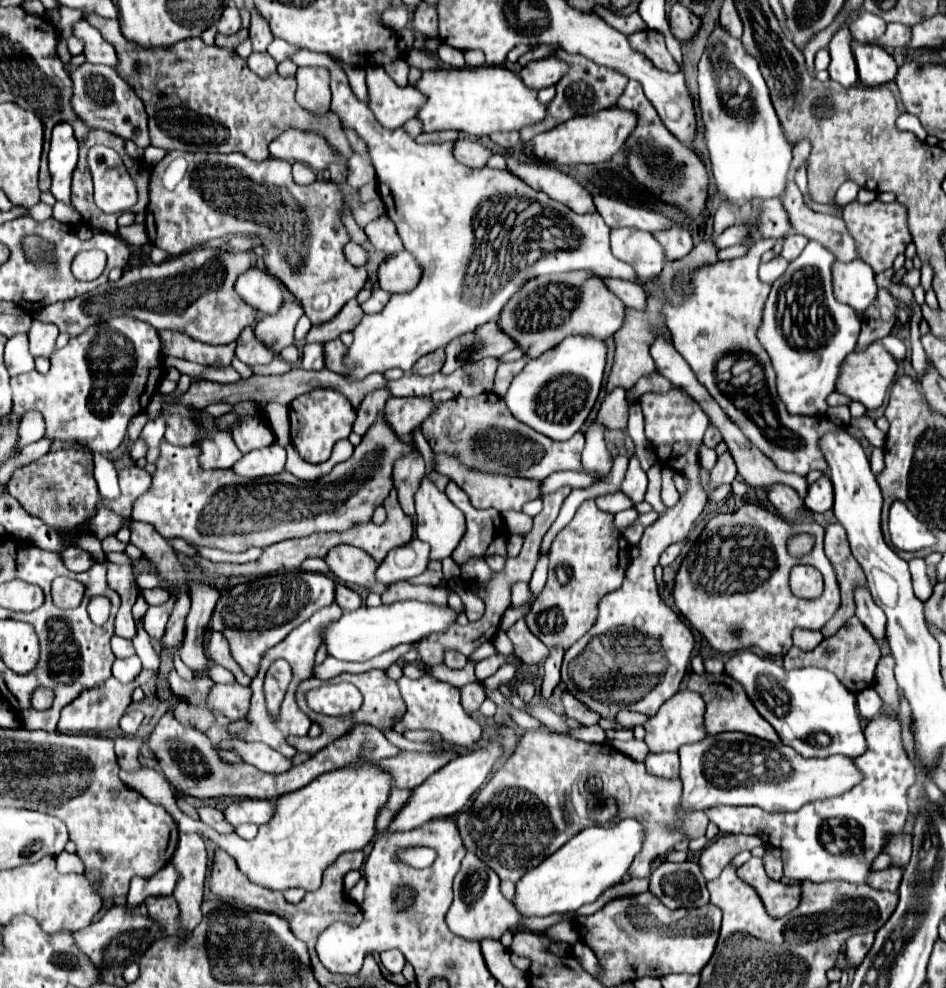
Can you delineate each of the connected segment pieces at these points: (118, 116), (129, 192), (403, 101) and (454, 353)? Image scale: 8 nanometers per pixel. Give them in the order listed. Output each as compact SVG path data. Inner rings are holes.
M85 62L71 74L71 80L73 80L71 102L79 118L83 118L93 128L103 128L125 140L133 140L139 148L149 146L149 128L147 128L147 114L143 102L113 68Z
M95 145L87 155L89 171L95 184L95 204L107 214L131 210L137 202L137 190L115 150Z
M371 66L367 70L367 88L371 100L369 108L385 128L403 126L407 120L415 118L427 102L427 96L413 86L395 86L379 66Z
M487 322L485 326L479 326L479 330L475 330L473 334L463 334L445 346L447 358L441 372L451 374L467 362L475 362L487 356L499 358L515 346L515 340L509 334L505 334L497 322Z

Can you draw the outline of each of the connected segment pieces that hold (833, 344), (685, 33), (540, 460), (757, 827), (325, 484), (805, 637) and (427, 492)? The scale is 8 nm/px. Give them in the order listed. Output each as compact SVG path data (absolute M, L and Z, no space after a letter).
M809 240L801 256L795 258L785 274L771 286L771 294L765 304L759 342L771 356L777 372L779 398L791 414L825 414L825 400L835 390L841 364L847 354L855 350L861 332L859 314L851 306L837 302L833 296L831 270L835 260L837 258L829 248L817 240Z
M673 4L671 10L669 10L669 26L671 26L671 32L677 40L691 40L691 36L697 32L701 20L691 12L687 10L685 6L681 4Z
M479 394L475 398L453 398L443 402L427 422L421 426L423 436L431 444L433 452L449 452L459 454L459 460L465 466L475 470L499 472L507 476L521 476L521 478L535 478L545 480L549 474L559 470L579 470L581 466L581 450L585 444L585 436L577 432L573 438L565 442L555 442L527 424L513 418L507 410L505 402L497 394Z
M883 706L881 712L865 726L867 750L853 758L863 780L849 792L805 804L797 812L767 812L757 806L721 806L707 810L711 822L725 834L759 836L765 846L779 848L787 854L785 878L803 882L845 880L865 884L873 874L873 860L883 854L889 834L901 834L909 820L905 800L907 788L917 780L917 768L911 762L901 740L901 722L897 714Z
M379 412L375 424L369 426L369 430L367 430L367 434L363 436L361 444L355 446L353 456L351 456L349 460L337 464L327 476L321 476L321 478L317 478L317 480L299 480L297 476L293 476L293 474L289 474L289 472L281 472L281 474L277 474L277 476L263 476L263 478L241 478L241 476L237 476L231 468L229 468L229 470L205 470L205 468L201 468L201 464L199 464L199 456L201 456L201 448L199 448L199 446L187 446L187 448L183 448L183 446L173 446L173 444L169 444L167 440L161 440L161 444L159 444L159 458L157 458L157 462L155 462L155 472L151 474L153 482L151 482L149 490L147 490L145 494L141 494L141 496L135 500L131 518L151 524L151 526L153 526L163 538L167 538L167 540L183 538L183 540L187 540L189 544L219 548L219 550L225 550L225 552L245 552L247 548L253 548L253 546L257 546L257 548L267 548L267 546L271 546L271 544L275 544L275 542L289 540L289 538L301 538L301 536L307 536L307 534L313 534L313 532L329 532L329 530L343 532L343 530L347 530L349 526L353 526L355 522L371 520L373 508L379 506L379 504L389 496L389 492L395 488L395 484L393 484L393 466L395 466L395 462L397 462L399 458L403 458L405 454L411 454L413 450L417 450L417 448L413 448L411 442L401 440L401 438L393 432L393 428L387 424L383 412Z
M795 630L795 634L793 634L793 644L801 650L813 650L821 644L821 640L823 640L821 632L815 632L815 630L813 632L811 630Z
M425 476L421 482L419 492L415 494L415 508L417 508L417 524L415 524L415 532L417 538L427 542L431 546L431 554L429 560L443 560L449 558L453 554L453 550L457 548L457 544L461 542L463 534L465 534L465 518L463 512L451 504L451 500L439 492L435 488L433 482L429 482L429 478Z

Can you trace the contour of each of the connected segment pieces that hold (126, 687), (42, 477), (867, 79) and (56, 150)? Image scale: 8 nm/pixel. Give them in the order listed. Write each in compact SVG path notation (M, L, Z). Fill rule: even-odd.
M109 678L107 682L91 690L83 690L79 698L75 698L71 704L67 704L61 710L61 720L59 720L57 730L61 734L87 734L87 732L97 732L97 730L117 730L119 720L123 718L123 714L127 712L127 706L131 704L131 692L133 692L131 684L121 684L115 678Z
M73 448L49 452L41 460L17 468L7 482L7 490L31 516L41 518L49 526L71 530L71 534L75 534L79 524L91 518L97 508L97 482L93 478L92 453Z
M853 44L853 56L857 62L859 78L865 86L879 86L891 82L897 74L897 62L881 46Z
M57 124L51 136L49 170L53 176L51 194L55 200L71 202L71 174L77 166L77 140L69 124Z

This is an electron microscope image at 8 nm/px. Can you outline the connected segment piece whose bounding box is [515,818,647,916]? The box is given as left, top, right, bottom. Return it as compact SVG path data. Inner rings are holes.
M625 818L613 828L591 826L581 830L519 880L515 898L517 910L523 916L549 916L555 912L575 912L583 904L595 902L629 872L633 858L641 852L645 836L645 826L635 818Z

